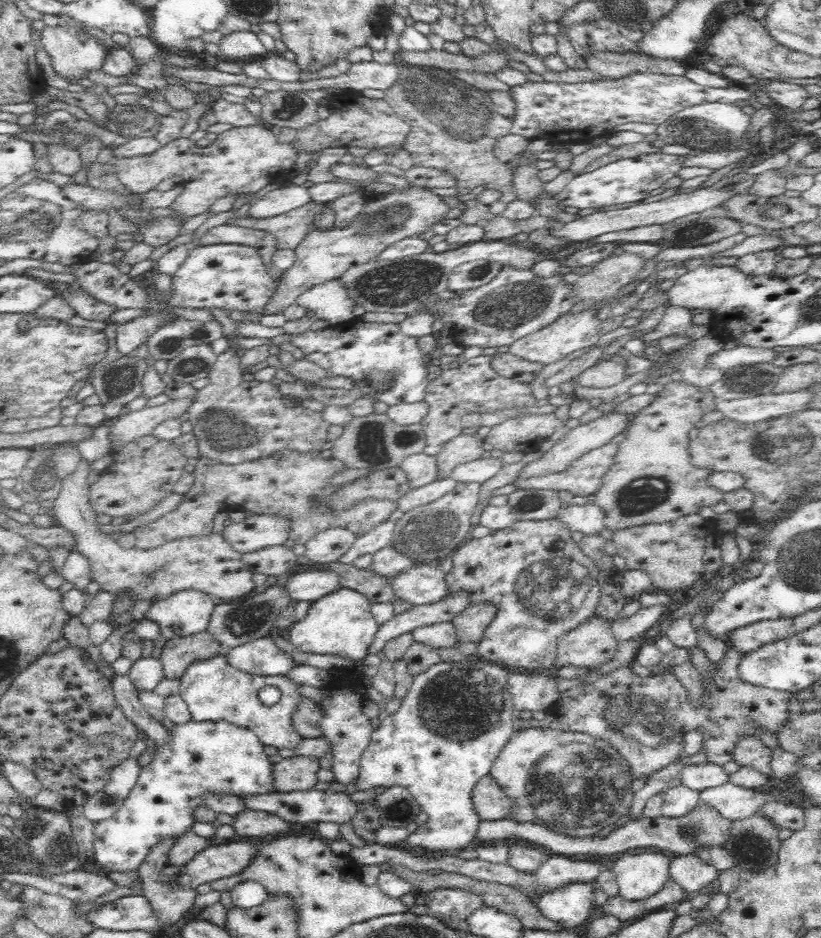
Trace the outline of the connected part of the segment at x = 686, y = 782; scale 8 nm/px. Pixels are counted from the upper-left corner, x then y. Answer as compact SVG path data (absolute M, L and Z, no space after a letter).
M713 763L686 765L679 777L683 786L698 793L727 784L730 781L724 768Z

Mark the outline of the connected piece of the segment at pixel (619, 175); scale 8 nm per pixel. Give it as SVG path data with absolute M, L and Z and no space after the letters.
M662 152L642 154L638 158L626 158L618 162L610 162L594 171L577 174L563 191L554 195L562 206L575 206L582 208L604 208L607 206L620 206L620 204L640 203L648 197L652 190L662 187L670 178L674 178L682 168L680 156Z

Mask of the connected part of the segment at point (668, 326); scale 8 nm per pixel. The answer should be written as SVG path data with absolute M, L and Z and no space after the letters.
M675 305L667 307L661 322L652 329L652 332L641 336L644 343L672 335L684 334L692 327L692 318L697 311L692 312L692 309Z

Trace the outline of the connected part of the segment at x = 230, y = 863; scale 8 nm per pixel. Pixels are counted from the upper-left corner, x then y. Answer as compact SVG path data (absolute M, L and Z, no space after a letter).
M250 842L212 845L182 867L176 879L184 886L196 889L200 884L242 873L255 858Z

